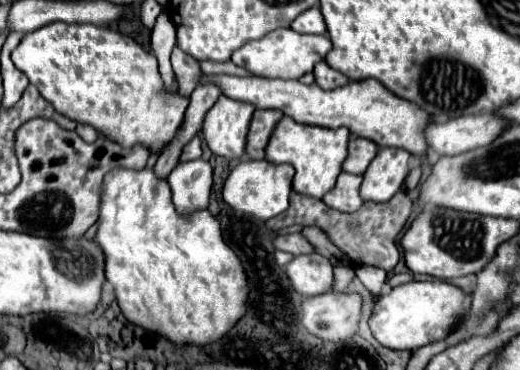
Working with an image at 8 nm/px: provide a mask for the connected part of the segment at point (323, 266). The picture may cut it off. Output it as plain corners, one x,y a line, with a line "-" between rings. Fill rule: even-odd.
319,253
297,255
285,269
295,285
295,291
307,297
327,293
335,285
333,263

